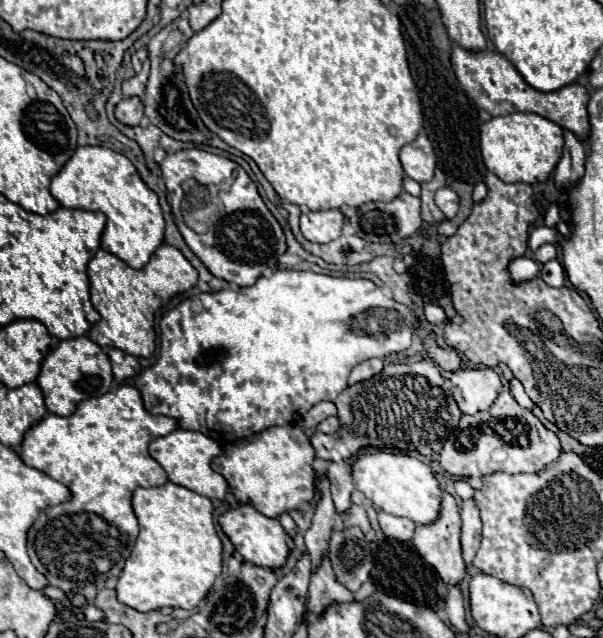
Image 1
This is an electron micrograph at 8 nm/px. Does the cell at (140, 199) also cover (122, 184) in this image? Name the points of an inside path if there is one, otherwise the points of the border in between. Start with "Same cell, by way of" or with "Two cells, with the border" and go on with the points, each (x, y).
Same cell, by way of (130, 190)

